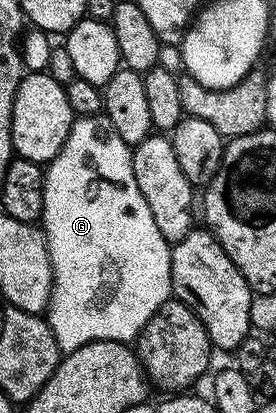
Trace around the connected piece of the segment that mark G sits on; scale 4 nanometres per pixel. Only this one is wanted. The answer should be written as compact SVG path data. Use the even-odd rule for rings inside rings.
M82 115L72 120L72 128L66 137L66 145L47 164L44 173L44 214L42 216L42 230L48 242L48 252L52 262L52 299L48 303L46 318L52 327L54 337L58 341L61 352L67 353L86 345L90 341L118 341L131 344L140 330L154 317L154 313L172 295L172 274L170 273L170 261L172 260L172 248L162 233L158 233L158 225L154 222L146 201L142 197L142 189L138 189L138 181L134 181L134 165L132 164L132 147L118 133L114 133L114 125L110 125L107 115Z

